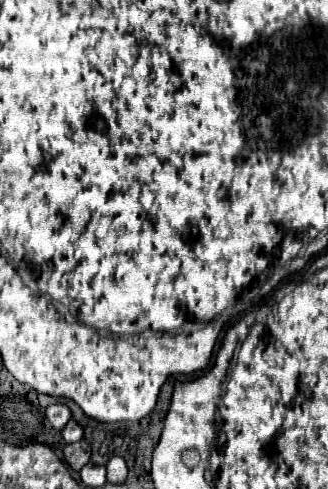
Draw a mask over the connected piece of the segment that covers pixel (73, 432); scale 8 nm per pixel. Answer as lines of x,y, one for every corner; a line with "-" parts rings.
69,420
67,426
63,428
63,440
69,442
69,444
83,440
83,428
75,420

